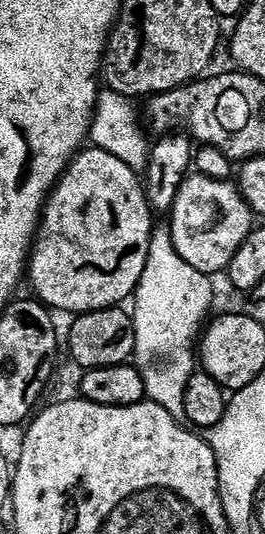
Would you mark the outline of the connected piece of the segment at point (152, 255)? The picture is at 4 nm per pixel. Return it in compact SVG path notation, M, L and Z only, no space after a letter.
M152 236L145 271L133 294L135 309L130 310L135 328L133 361L142 372L146 400L165 407L165 411L180 423L187 421L185 387L197 369L197 357L191 354L191 344L194 341L196 344L205 322L212 316L215 289L211 281L208 274L189 267L189 263L177 255L171 236Z

